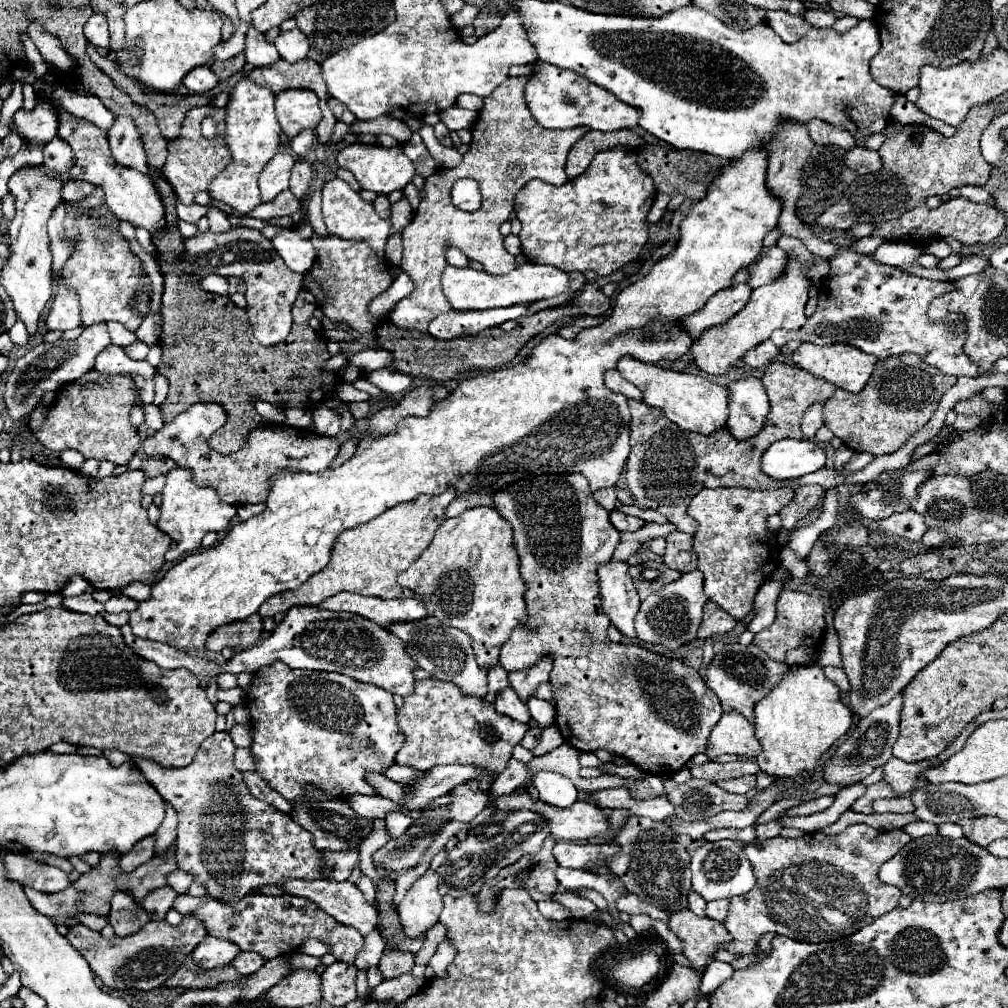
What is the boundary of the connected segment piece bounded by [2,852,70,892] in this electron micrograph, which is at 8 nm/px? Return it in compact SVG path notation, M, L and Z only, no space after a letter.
M2 854L4 866L8 870L10 880L18 880L22 886L30 886L38 892L60 892L70 880L68 874L50 864L40 864L22 854Z

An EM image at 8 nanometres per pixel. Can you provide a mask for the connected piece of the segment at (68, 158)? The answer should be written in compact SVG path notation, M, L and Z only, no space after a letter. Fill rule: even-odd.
M54 138L44 148L44 166L52 172L68 172L74 166L74 154L70 144L66 144L62 138Z

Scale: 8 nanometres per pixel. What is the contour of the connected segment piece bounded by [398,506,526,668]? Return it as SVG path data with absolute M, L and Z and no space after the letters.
M480 506L464 510L456 518L448 518L438 530L430 546L420 554L420 558L398 576L398 584L414 590L424 600L436 604L434 616L444 624L464 630L472 636L472 646L476 652L476 660L480 666L498 664L498 654L502 644L510 638L510 632L526 622L526 604L524 590L526 582L520 576L520 558L514 548L514 536L510 524L506 524L496 508Z

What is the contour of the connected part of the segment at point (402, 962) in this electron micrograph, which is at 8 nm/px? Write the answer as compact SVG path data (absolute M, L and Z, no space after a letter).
M386 944L384 956L380 958L380 964L378 964L378 968L380 968L380 972L384 974L386 980L410 972L412 966L414 966L414 954L398 952L398 948Z

